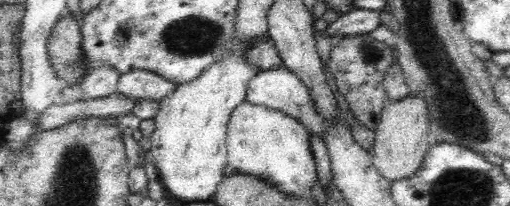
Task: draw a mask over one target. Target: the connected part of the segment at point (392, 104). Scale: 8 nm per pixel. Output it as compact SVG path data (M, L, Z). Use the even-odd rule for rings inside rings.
M409 94L401 100L386 99L381 120L375 131L373 155L375 168L391 182L413 176L421 168L425 155L431 148L429 137L428 106L423 95Z

